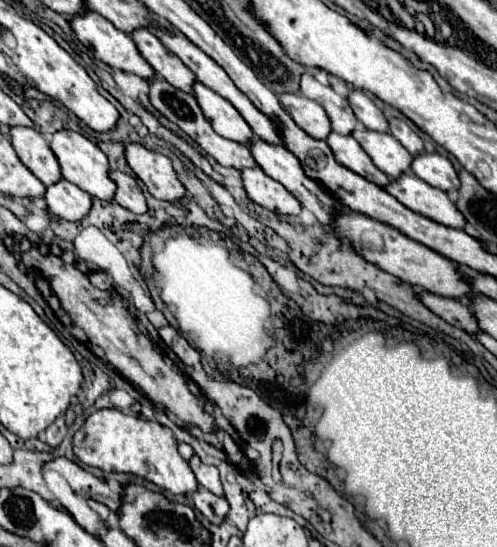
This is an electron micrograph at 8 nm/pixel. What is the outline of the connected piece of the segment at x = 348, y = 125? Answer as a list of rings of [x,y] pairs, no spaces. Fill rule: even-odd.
[[[307,75],[301,77],[301,93],[313,101],[317,101],[329,115],[331,127],[335,133],[351,135],[357,127],[357,117],[349,105],[349,101],[341,95],[337,95],[331,87],[321,85],[315,77]]]

